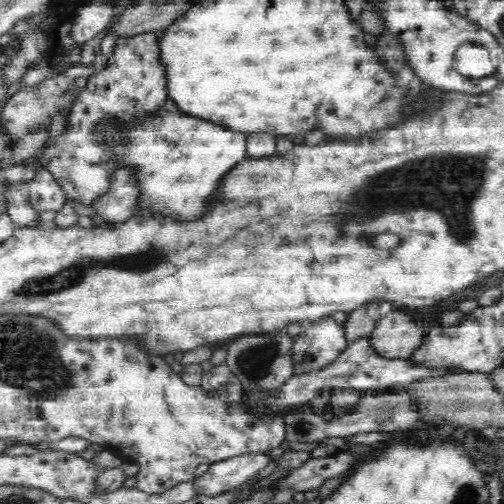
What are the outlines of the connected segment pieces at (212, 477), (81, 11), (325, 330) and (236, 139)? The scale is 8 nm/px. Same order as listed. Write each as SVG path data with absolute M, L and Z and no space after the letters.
M248 454L210 463L208 470L192 482L194 497L212 498L227 493L254 476L269 461L272 461L269 454Z
M102 1L84 4L76 9L76 16L71 20L67 38L73 46L81 46L104 32L112 15L112 7L106 7Z
M332 315L318 318L295 340L293 373L300 375L321 370L336 360L349 344L345 323L338 324Z
M162 106L143 113L108 114L89 127L90 138L102 148L105 164L124 170L134 181L134 206L129 220L170 220L178 225L197 224L217 209L224 199L226 176L246 159L246 137L217 123L182 110L169 112Z

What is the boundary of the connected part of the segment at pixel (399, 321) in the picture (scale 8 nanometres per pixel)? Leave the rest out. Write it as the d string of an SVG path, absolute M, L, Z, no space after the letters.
M394 307L378 321L368 337L375 351L384 358L404 360L422 344L425 334L409 309Z

